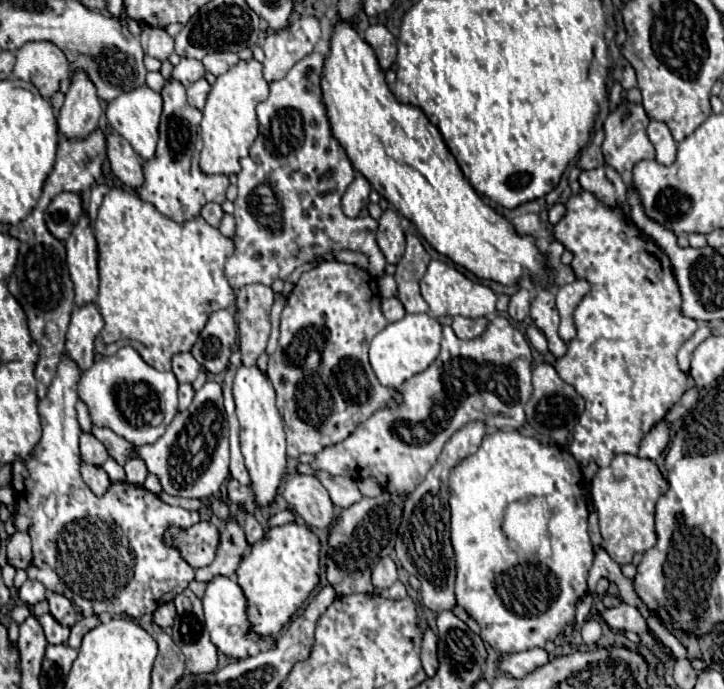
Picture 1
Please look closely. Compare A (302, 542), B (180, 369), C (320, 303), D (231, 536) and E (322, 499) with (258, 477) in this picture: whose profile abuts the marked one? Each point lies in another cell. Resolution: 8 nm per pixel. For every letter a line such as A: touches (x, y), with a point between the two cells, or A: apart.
A: apart
B: apart
C: touches (279, 412)
D: apart
E: touches (282, 482)

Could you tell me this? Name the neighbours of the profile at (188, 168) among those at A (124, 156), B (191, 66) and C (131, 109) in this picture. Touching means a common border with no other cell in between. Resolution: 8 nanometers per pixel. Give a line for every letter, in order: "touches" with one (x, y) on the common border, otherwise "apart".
A: touches (143, 176)
B: touches (179, 81)
C: touches (158, 129)

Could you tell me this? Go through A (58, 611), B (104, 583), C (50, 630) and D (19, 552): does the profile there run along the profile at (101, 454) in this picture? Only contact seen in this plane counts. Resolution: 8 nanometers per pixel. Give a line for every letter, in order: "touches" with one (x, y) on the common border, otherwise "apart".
A: apart
B: touches (79, 448)
C: apart
D: apart

